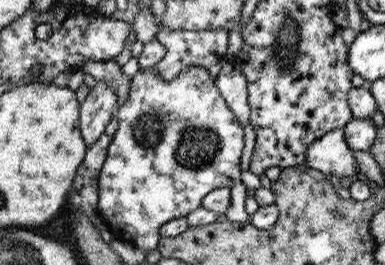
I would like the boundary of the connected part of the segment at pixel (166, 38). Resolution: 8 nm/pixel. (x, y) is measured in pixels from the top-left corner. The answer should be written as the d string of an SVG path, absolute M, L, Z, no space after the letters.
M160 26L160 31L156 33L156 40L165 45L166 55L155 65L157 75L165 81L179 76L191 65L209 68L211 65L218 65L225 59L226 49L228 49L230 31L224 29L199 30L199 31L174 31L170 27Z

